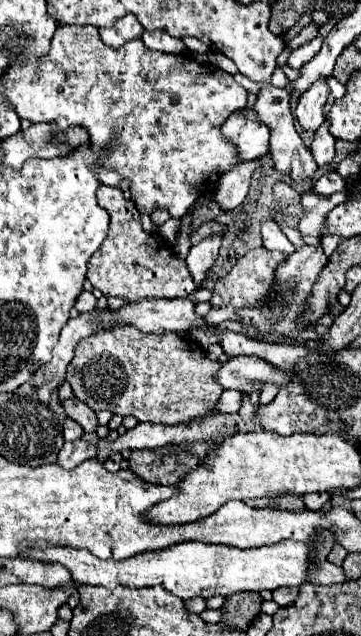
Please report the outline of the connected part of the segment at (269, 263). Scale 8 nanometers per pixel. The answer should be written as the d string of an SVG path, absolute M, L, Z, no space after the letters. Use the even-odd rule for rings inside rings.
M264 247L248 251L248 253L232 267L232 271L230 271L226 277L222 277L222 279L216 281L216 285L214 285L214 289L212 289L212 299L210 299L212 309L210 309L210 313L206 315L206 323L218 325L218 323L222 323L222 321L226 321L226 319L238 319L236 313L234 313L238 307L252 307L252 305L256 305L258 301L264 301L266 295L268 295L268 291L270 291L270 287L272 287L272 283L274 283L274 271L276 271L276 267L278 267L284 259L286 259L286 257L284 257L282 253L278 253L278 251L268 251L268 249L264 249Z

